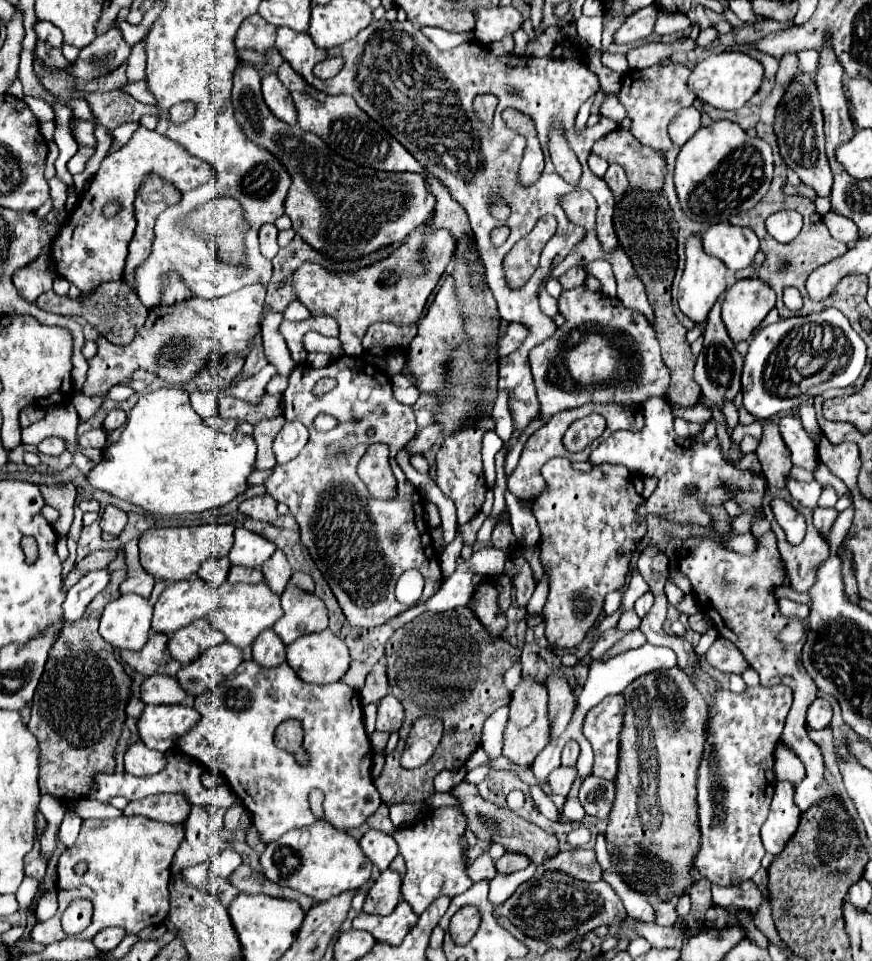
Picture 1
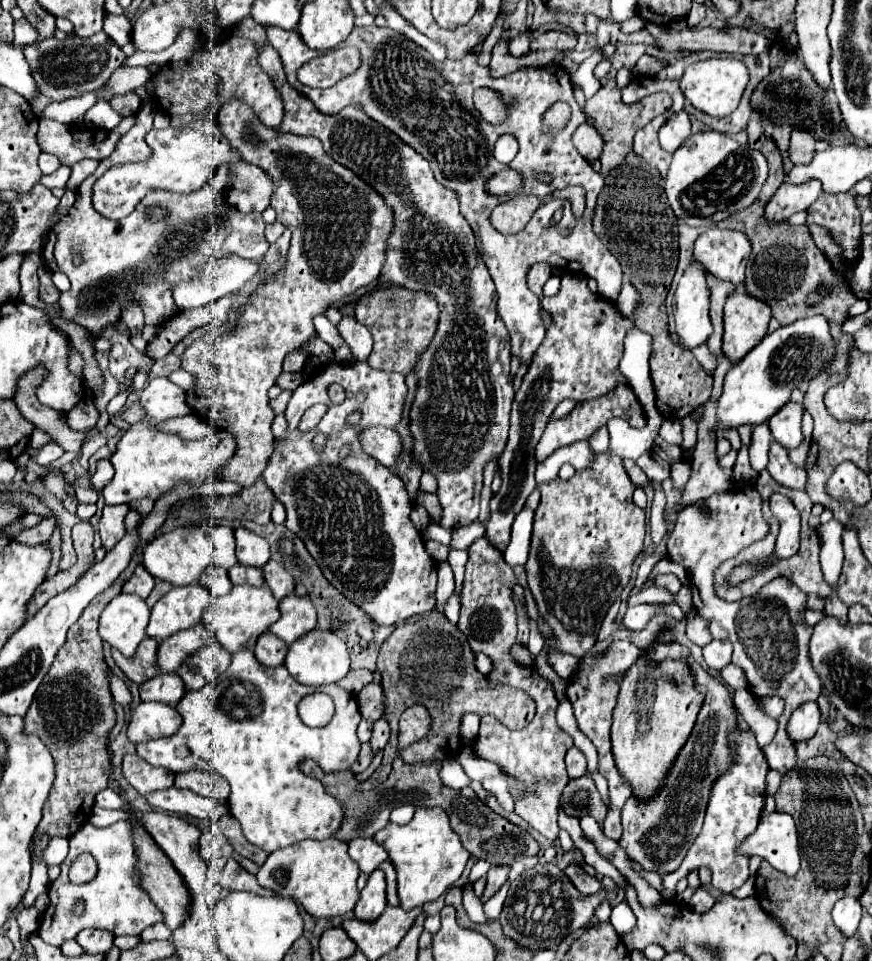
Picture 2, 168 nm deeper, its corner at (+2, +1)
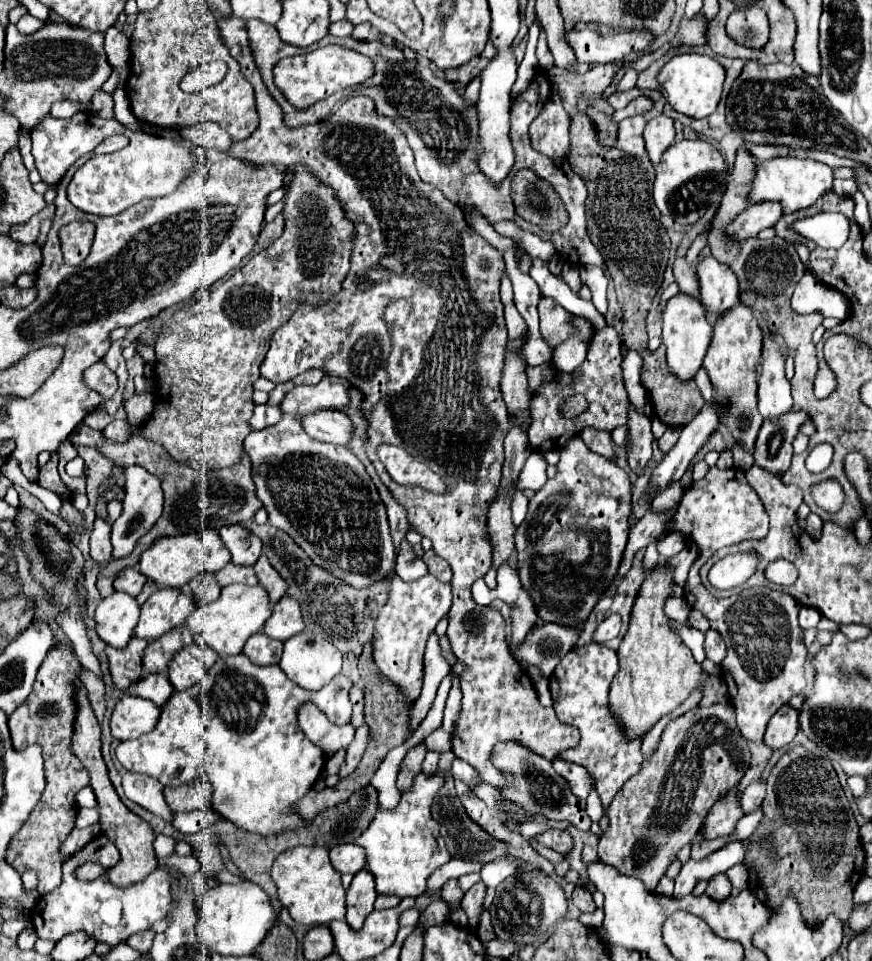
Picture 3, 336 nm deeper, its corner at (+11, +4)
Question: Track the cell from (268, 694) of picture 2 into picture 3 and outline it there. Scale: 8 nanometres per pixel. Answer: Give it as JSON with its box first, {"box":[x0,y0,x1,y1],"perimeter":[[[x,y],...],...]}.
{"box":[115,653,351,835],"perimeter":[[[239,653],[239,655],[233,655],[233,657],[219,657],[217,663],[209,669],[209,701],[205,697],[205,683],[203,683],[203,691],[197,691],[197,699],[191,697],[191,689],[189,691],[181,691],[181,693],[173,693],[173,697],[161,707],[161,717],[159,717],[159,723],[155,725],[155,729],[147,735],[141,735],[139,739],[133,739],[133,741],[123,741],[115,755],[119,759],[119,763],[123,765],[123,769],[131,771],[131,773],[141,773],[141,775],[149,775],[153,779],[157,779],[161,785],[165,787],[179,787],[179,785],[185,785],[189,781],[195,781],[195,779],[205,779],[211,783],[213,787],[213,797],[211,797],[211,807],[215,813],[219,813],[223,819],[231,821],[233,825],[237,825],[241,831],[251,831],[251,833],[259,833],[259,835],[275,835],[275,833],[281,833],[285,829],[295,829],[295,827],[301,827],[303,825],[303,819],[293,811],[293,805],[313,787],[313,783],[317,781],[323,765],[325,765],[325,755],[321,753],[321,749],[317,745],[313,745],[305,733],[301,733],[299,725],[297,725],[297,709],[299,705],[305,703],[305,699],[313,699],[313,705],[317,705],[317,709],[321,709],[321,713],[325,713],[329,717],[331,723],[335,725],[345,725],[349,723],[351,719],[351,703],[349,703],[349,689],[351,689],[351,681],[345,677],[345,675],[337,675],[329,685],[325,685],[321,691],[313,693],[313,691],[305,691],[301,689],[299,685],[295,685],[293,681],[287,679],[287,675],[281,671],[279,665],[267,665],[267,667],[259,667],[259,665],[253,665],[249,661],[249,657],[245,657],[245,653]]]}

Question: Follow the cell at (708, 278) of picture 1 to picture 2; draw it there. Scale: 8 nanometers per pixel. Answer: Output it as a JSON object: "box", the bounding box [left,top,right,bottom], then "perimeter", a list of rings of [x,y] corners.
{"box":[674,260,712,350],"perimeter":[[[692,260],[684,270],[676,294],[674,294],[674,316],[676,316],[676,332],[682,338],[680,344],[686,350],[704,344],[712,334],[710,324],[710,286],[706,284],[708,272]]]}

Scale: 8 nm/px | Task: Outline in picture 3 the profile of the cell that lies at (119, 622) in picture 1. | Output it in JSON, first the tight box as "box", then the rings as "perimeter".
{"box":[95,591,139,649],"perimeter":[[[115,591],[113,595],[105,597],[97,611],[95,611],[95,623],[97,623],[97,633],[99,637],[117,649],[123,649],[137,625],[139,619],[139,605],[137,601],[127,595]]]}

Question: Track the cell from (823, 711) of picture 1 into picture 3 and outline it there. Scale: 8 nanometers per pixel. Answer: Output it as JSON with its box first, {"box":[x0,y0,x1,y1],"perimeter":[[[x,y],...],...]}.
{"box":[765,705,799,749],"perimeter":[[[783,705],[769,721],[767,731],[765,731],[765,745],[771,749],[781,749],[785,745],[789,745],[799,729],[797,723],[799,711],[791,709],[789,705]]]}

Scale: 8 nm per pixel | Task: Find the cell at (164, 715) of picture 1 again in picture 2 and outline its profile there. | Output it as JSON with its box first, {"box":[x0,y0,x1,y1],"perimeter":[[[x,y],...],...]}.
{"box":[128,702,182,744],"perimeter":[[[140,702],[132,710],[132,718],[128,724],[128,738],[134,744],[140,744],[146,740],[172,736],[182,726],[180,718],[182,716],[174,706]]]}

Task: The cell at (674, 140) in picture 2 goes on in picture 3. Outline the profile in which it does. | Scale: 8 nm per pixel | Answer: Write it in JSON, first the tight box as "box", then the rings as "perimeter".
{"box":[645,115,675,165],"perimeter":[[[659,115],[653,117],[647,127],[645,127],[645,149],[649,153],[649,159],[657,165],[663,151],[673,143],[675,139],[675,127],[673,127],[673,119]]]}

